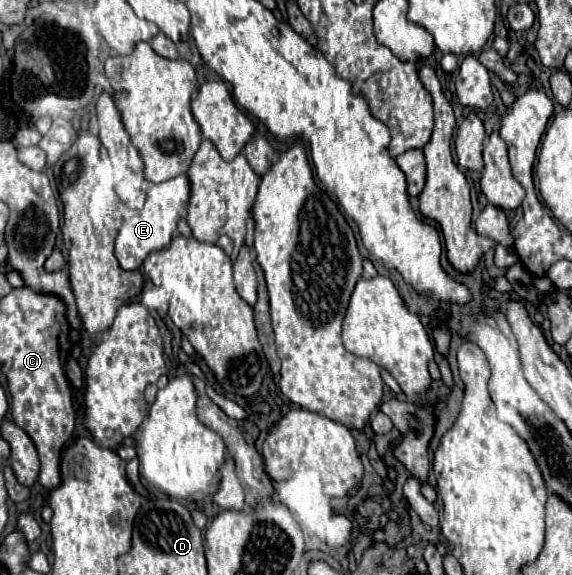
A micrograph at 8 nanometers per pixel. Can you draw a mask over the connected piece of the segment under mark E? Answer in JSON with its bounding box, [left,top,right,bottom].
[115,174,191,270]

